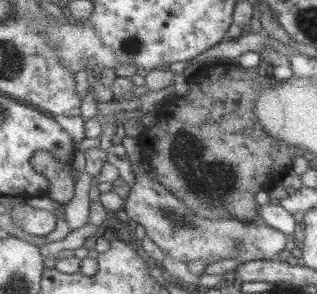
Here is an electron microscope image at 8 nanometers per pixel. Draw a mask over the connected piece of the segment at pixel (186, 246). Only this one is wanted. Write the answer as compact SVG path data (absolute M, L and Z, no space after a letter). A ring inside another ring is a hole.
M125 136L122 145L135 176L135 183L126 196L124 210L129 219L143 227L144 235L160 248L163 256L185 263L202 258L211 263L231 259L238 264L251 259L273 259L284 249L289 236L264 223L243 224L234 218L207 220L195 216L193 212L189 212L188 206L180 197L176 197L152 177L149 169L142 169L142 166L137 164L142 157L137 138Z

